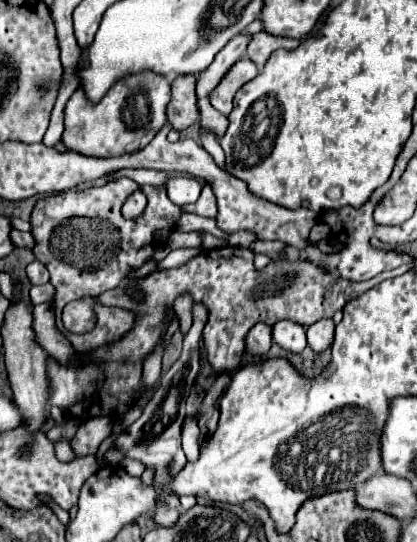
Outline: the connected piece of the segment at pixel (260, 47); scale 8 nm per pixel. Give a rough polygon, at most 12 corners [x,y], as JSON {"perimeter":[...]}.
{"perimeter":[[266,31],[252,37],[248,57],[264,67],[272,51],[296,49],[300,39],[272,37]]}

